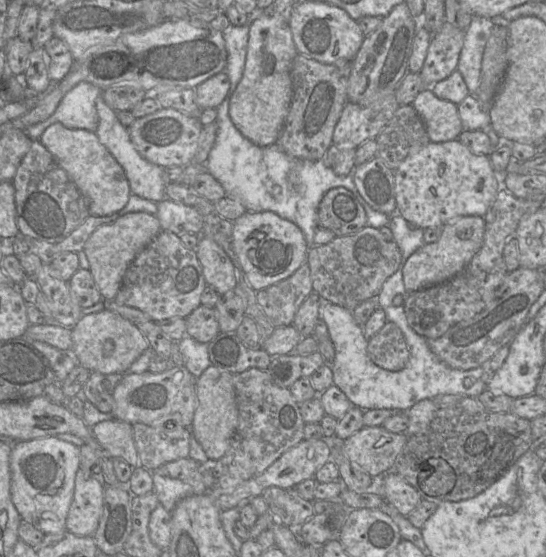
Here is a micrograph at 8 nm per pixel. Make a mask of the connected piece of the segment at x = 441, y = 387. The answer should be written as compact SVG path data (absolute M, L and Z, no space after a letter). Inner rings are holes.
M397 214L390 217L388 227L392 231L393 241L396 242L401 251L402 262L398 270L384 282L376 301L379 308L385 312L387 321L395 323L402 331L409 350L408 363L402 370L396 372L385 370L374 364L368 356L368 339L364 335L363 326L356 323L352 310L322 300L319 307L319 318L326 323L329 338L335 348L335 358L330 365L333 372L333 383L346 394L352 406L357 406L362 410L409 410L421 400L433 399L438 395L446 394L476 398L487 387L491 375L489 360L470 370L449 367L430 351L427 338L417 334L409 326L403 304L393 305L395 296L402 295L405 300L409 295L404 286L402 269L406 260L425 243L424 229L410 229L409 222L401 215ZM469 377L473 377L477 381L470 388L465 388L463 380Z

